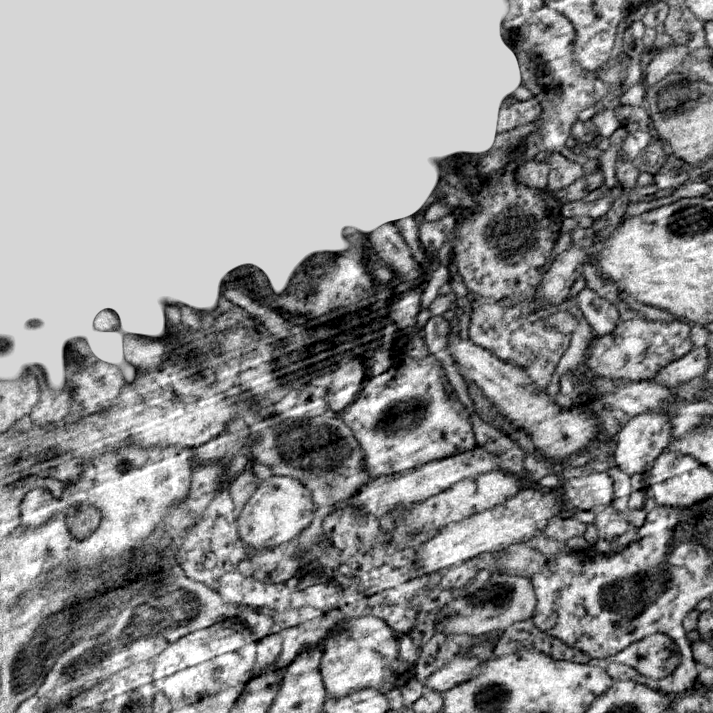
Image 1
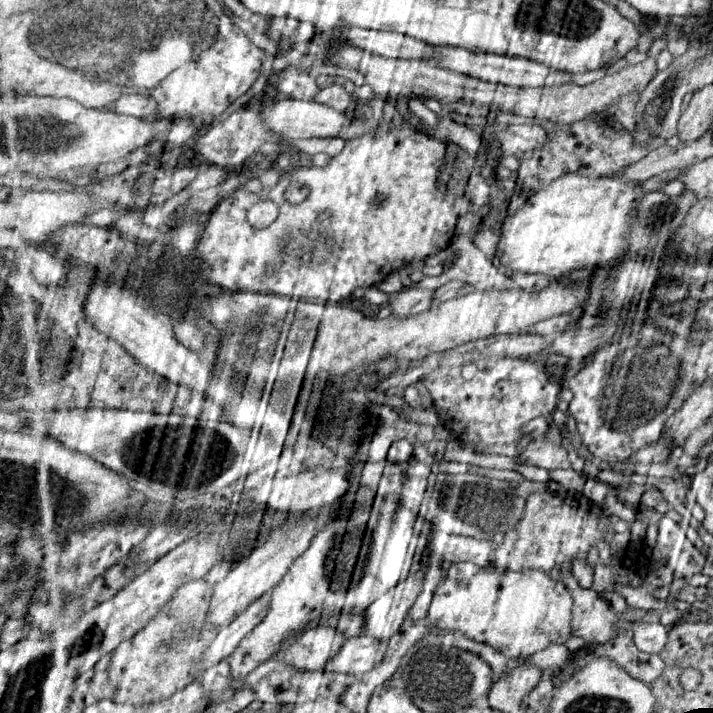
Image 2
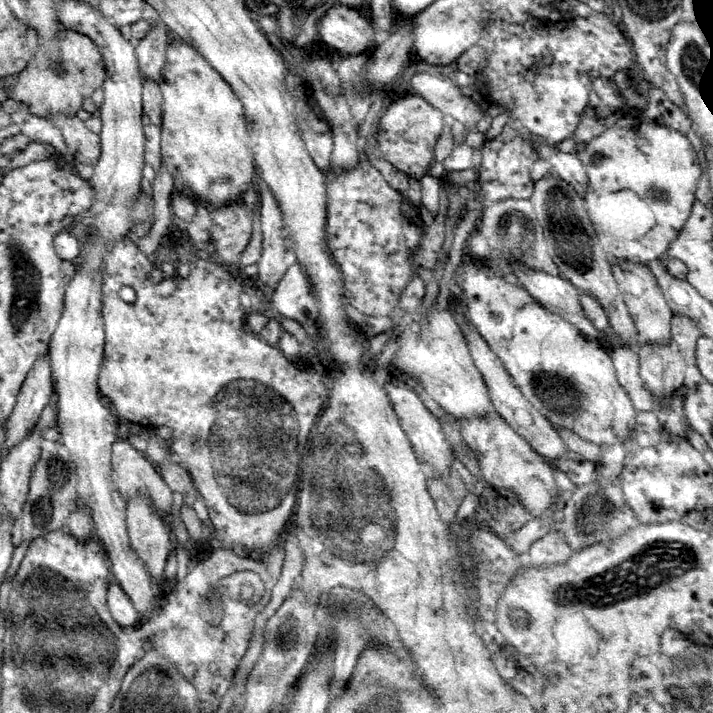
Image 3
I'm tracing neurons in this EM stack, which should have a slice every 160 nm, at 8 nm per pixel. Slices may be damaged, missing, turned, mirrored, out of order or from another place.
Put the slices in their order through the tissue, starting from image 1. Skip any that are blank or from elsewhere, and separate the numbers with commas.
1, 3, 2

